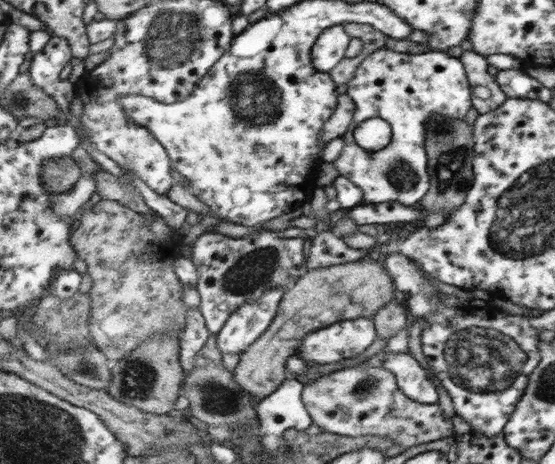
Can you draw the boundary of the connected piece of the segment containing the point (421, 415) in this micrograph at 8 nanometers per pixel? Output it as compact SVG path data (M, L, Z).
M362 364L336 370L304 385L302 398L312 416L312 423L322 432L346 437L377 435L390 439L400 438L404 448L452 435L450 418L442 415L439 405L408 399L399 391L395 374L383 366Z

